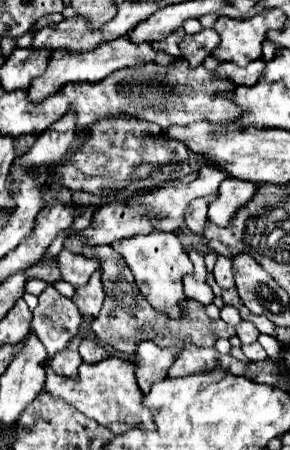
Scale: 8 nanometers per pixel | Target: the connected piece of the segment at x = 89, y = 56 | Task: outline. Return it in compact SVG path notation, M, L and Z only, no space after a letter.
M126 37L100 43L96 49L84 51L84 53L54 51L52 57L48 59L46 73L40 75L40 77L36 77L36 79L32 79L30 89L26 91L26 95L28 95L28 99L30 99L32 103L42 103L46 97L60 93L60 89L62 89L66 83L78 83L78 81L96 83L96 81L102 81L104 77L108 77L110 73L114 73L116 69L132 67L132 65L144 65L144 63L150 63L150 61L158 61L160 65L168 65L168 63L170 63L170 57L164 55L164 53L160 53L160 51L154 51L152 43L148 43L148 41L144 41L144 43L132 43L132 41L128 41Z

